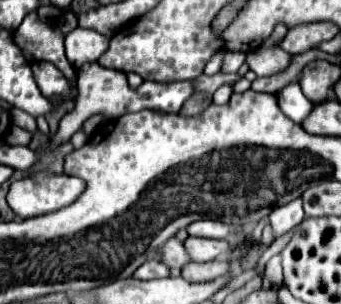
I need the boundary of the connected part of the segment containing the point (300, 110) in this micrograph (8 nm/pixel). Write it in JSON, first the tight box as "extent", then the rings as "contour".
{"extent":[275,82,313,124],"contour":[[[297,82],[287,84],[279,92],[275,92],[275,96],[279,100],[279,108],[283,108],[283,114],[297,124],[301,124],[307,118],[307,114],[313,110],[311,100],[305,98]]]}

